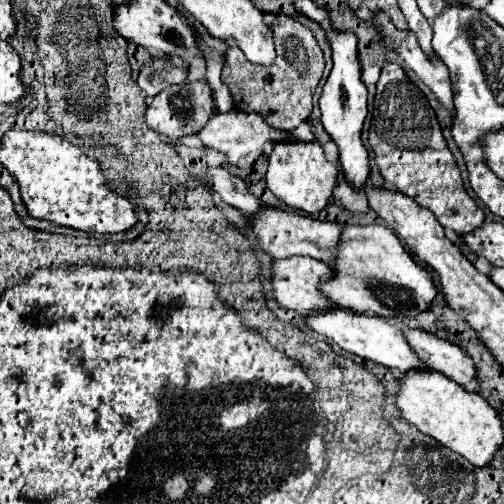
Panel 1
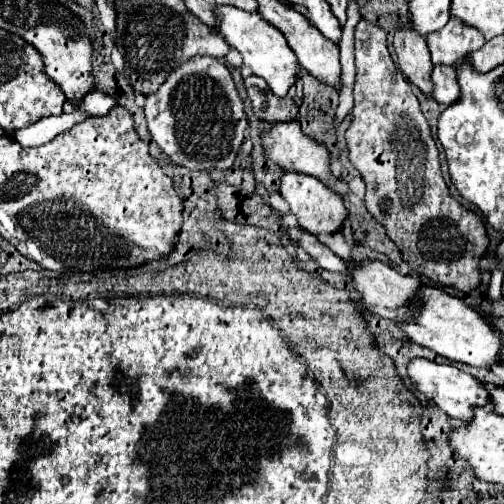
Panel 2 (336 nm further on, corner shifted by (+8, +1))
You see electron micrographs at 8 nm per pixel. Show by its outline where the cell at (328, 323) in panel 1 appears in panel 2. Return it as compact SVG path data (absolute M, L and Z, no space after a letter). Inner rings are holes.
M416 358L408 364L408 374L414 382L414 386L426 396L430 398L440 410L444 410L450 418L456 418L460 422L470 422L472 420L472 410L478 406L488 406L490 404L490 394L486 390L486 386L470 376L468 372L462 372L456 366L446 366L446 364L436 364L430 360L422 360Z

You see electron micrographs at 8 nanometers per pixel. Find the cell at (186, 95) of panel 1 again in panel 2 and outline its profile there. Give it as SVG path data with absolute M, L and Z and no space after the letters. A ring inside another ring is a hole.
M212 56L190 58L146 98L146 120L154 142L176 164L194 172L232 168L244 142L248 118L230 70Z

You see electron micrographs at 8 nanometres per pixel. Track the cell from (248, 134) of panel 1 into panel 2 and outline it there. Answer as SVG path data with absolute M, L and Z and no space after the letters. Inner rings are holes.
M296 120L276 124L272 130L262 134L268 160L280 164L282 168L294 168L298 172L316 176L324 180L330 176L328 150L316 140L302 134Z

